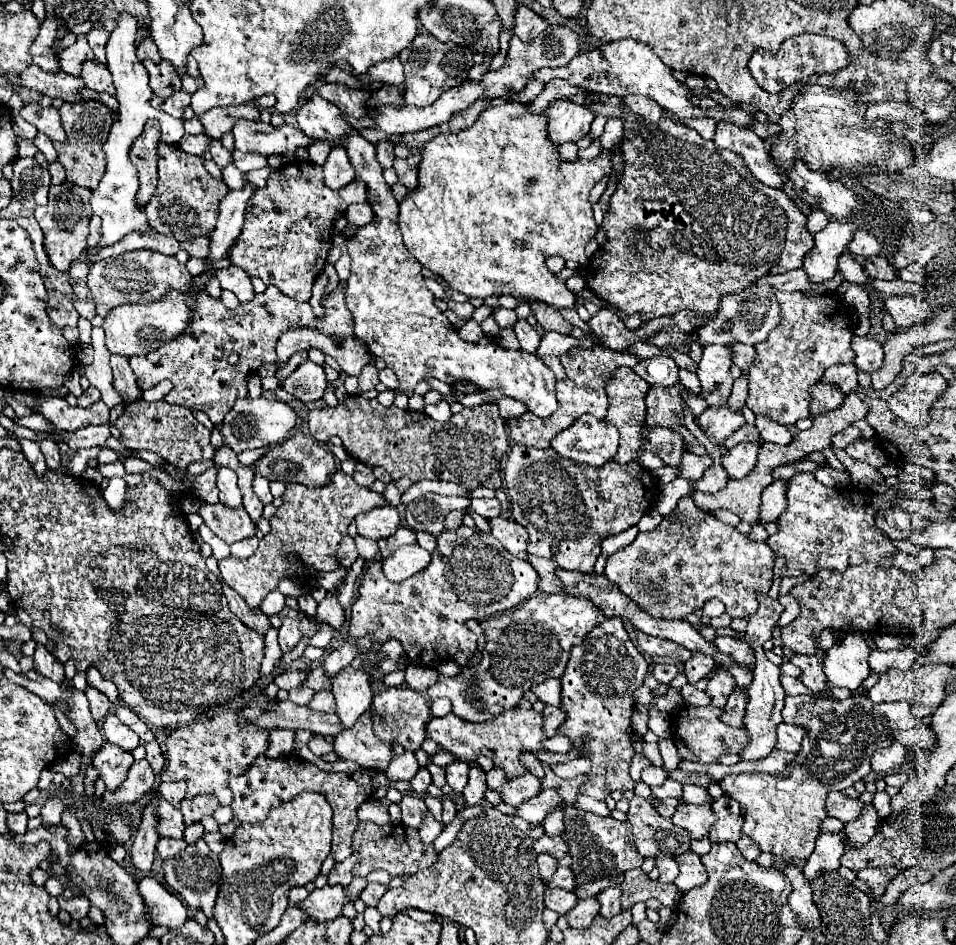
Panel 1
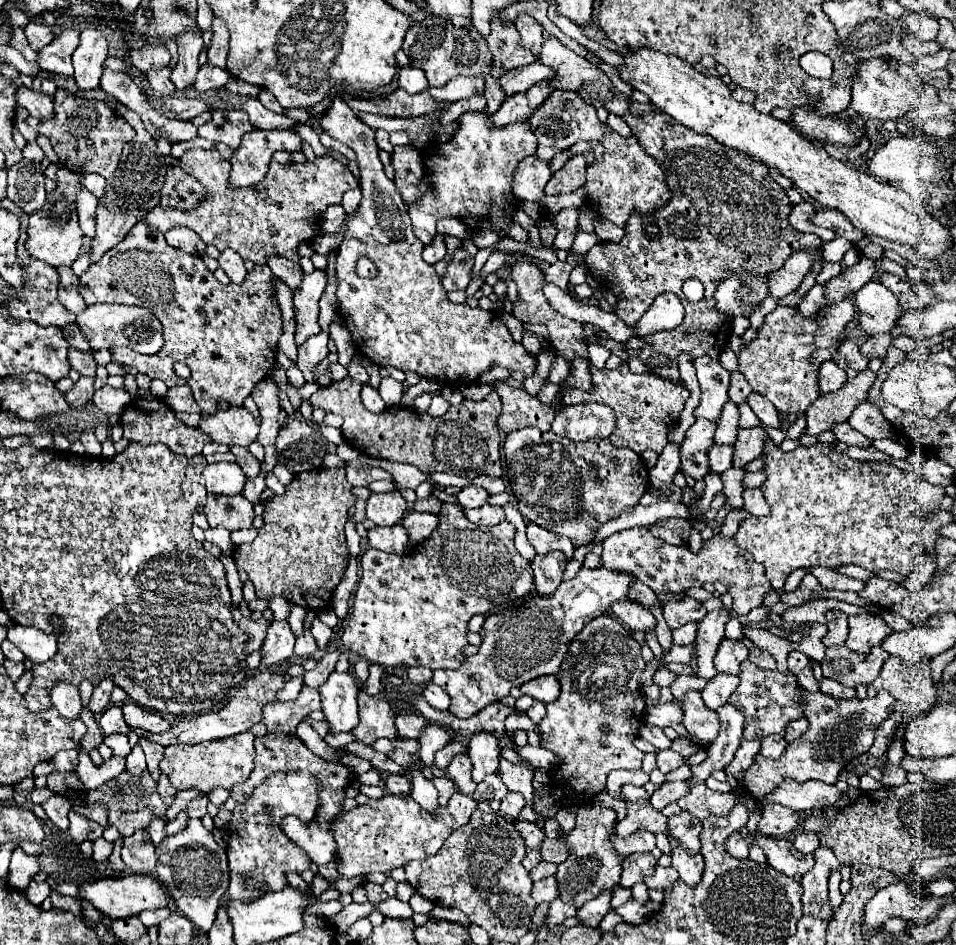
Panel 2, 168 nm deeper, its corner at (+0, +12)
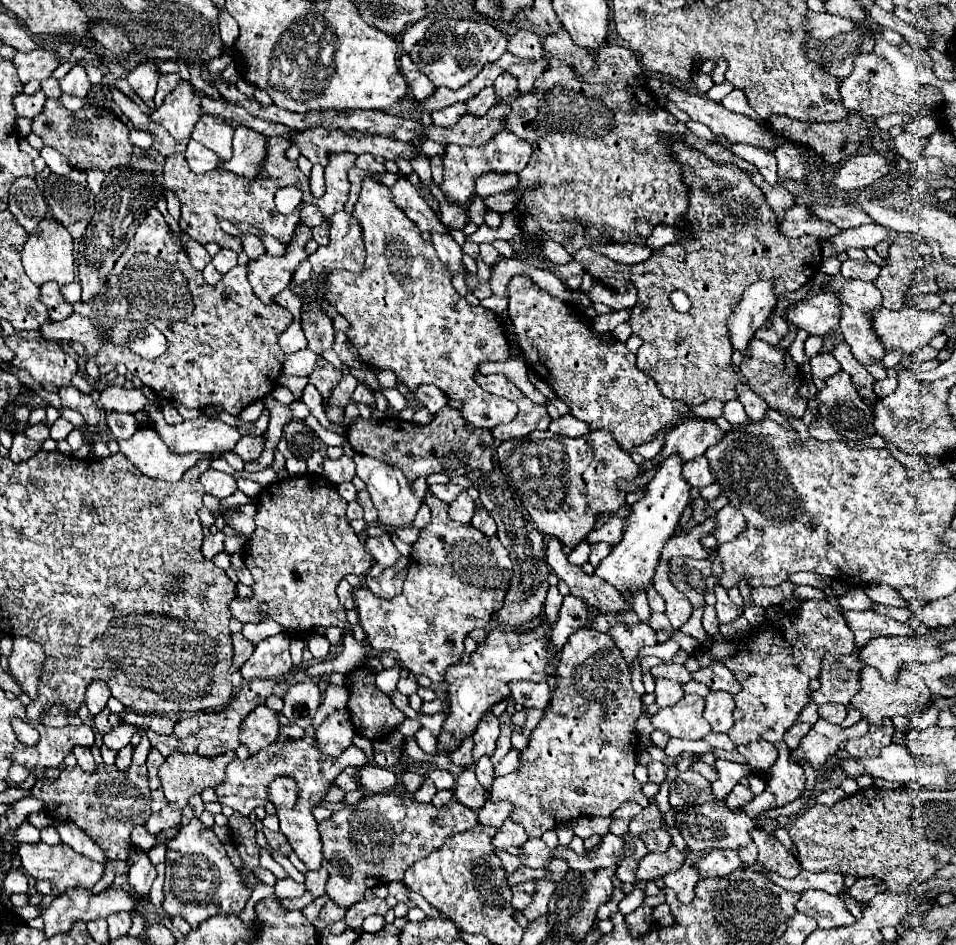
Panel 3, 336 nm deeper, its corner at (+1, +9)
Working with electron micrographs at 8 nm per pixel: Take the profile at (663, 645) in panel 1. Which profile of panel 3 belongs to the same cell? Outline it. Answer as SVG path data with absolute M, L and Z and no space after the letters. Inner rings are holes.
M551 539L547 543L547 563L553 569L553 573L565 581L571 589L571 595L583 599L587 605L599 609L601 613L621 613L627 611L627 601L623 595L603 581L597 575L585 575L581 567L575 567L567 561L567 557L561 551L563 543L559 539Z

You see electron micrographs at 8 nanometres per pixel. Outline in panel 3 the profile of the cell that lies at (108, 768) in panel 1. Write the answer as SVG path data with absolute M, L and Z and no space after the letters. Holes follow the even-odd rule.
M119 723L117 727L113 727L107 735L103 735L103 743L113 749L113 751L121 751L129 741L131 737L137 733L139 729L135 725L127 725L127 723Z

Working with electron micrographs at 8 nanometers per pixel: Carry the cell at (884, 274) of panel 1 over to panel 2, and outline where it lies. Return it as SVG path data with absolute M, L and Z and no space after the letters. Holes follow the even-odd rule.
M860 256L860 260L846 268L840 276L832 278L826 284L826 300L828 304L834 304L842 300L844 296L850 296L852 292L858 292L866 282L870 282L876 274L876 262L868 256Z

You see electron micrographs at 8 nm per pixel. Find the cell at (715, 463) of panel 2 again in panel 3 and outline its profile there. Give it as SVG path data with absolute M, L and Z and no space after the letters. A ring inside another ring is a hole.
M703 455L697 457L697 459L691 459L689 463L683 465L681 477L683 477L693 489L697 489L697 487L707 487L707 485L711 485L713 479L715 479L713 473L709 471L709 463L707 463L707 459L705 459Z

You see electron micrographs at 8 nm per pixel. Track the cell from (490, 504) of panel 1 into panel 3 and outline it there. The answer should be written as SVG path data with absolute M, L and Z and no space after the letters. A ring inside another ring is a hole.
M467 491L459 493L459 497L449 503L449 517L457 523L471 523L473 513L475 513L475 501L467 495Z

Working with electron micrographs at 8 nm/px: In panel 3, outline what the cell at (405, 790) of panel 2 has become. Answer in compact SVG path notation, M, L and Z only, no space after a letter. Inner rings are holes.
M365 765L357 773L357 783L369 793L385 793L397 783L397 775L379 765Z

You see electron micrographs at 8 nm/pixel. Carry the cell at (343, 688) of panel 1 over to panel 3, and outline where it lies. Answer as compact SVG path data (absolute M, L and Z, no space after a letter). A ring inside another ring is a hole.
M345 709L335 711L315 729L315 747L319 753L327 757L339 757L351 745L355 731L347 723L345 713Z

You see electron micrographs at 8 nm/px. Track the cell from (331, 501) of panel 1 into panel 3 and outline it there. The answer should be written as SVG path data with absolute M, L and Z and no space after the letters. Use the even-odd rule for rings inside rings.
M305 473L297 477L279 479L267 487L261 489L257 495L257 515L255 515L255 533L245 543L243 561L247 569L251 571L255 583L253 583L253 595L247 599L235 599L231 603L231 615L233 619L245 623L259 623L261 611L259 605L265 603L269 607L265 619L273 619L281 625L285 635L289 637L305 637L309 631L315 631L319 627L349 627L345 607L337 599L337 585L347 573L365 575L371 565L373 557L365 551L365 545L357 539L357 533L349 525L345 517L347 501L337 493L337 487L329 483L321 475Z

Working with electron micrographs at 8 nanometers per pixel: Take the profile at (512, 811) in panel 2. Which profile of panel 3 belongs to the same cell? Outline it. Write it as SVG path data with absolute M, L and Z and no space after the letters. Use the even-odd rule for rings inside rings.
M487 801L485 807L477 815L479 823L487 825L487 827L501 827L501 823L507 817L509 817L509 803L505 803L505 801L499 801L499 803Z

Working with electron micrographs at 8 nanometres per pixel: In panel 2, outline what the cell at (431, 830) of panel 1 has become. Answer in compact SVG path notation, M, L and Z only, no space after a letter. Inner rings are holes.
M412 770L412 798L426 812L434 812L438 808L438 792L434 784L426 780L420 770Z

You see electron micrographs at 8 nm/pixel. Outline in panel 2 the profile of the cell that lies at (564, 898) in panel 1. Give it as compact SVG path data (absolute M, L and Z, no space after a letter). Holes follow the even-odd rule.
M550 876L550 878L544 878L544 880L540 880L540 882L534 882L532 894L534 894L534 900L536 900L538 904L540 904L540 902L556 900L556 898L558 898L558 882L556 882L556 876Z

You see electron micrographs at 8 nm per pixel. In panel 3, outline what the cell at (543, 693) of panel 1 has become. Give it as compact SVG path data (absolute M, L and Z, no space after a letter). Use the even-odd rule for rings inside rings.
M513 681L509 683L511 699L523 707L547 707L549 705L549 687L547 683L535 681Z

